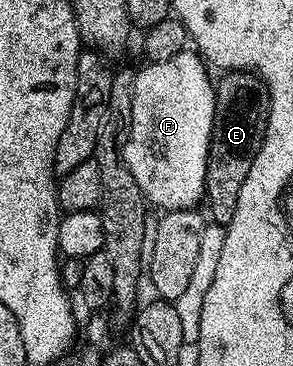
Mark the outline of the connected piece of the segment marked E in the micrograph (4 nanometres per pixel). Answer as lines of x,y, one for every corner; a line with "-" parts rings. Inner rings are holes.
234,70
223,75
216,87
216,119
212,125
212,147
208,149
208,167
204,198
208,202
207,213
212,213
211,221
227,224
232,221
232,213
238,204
238,192
246,184
246,175
250,173
250,164
262,140
268,123
268,92
255,73
246,70

